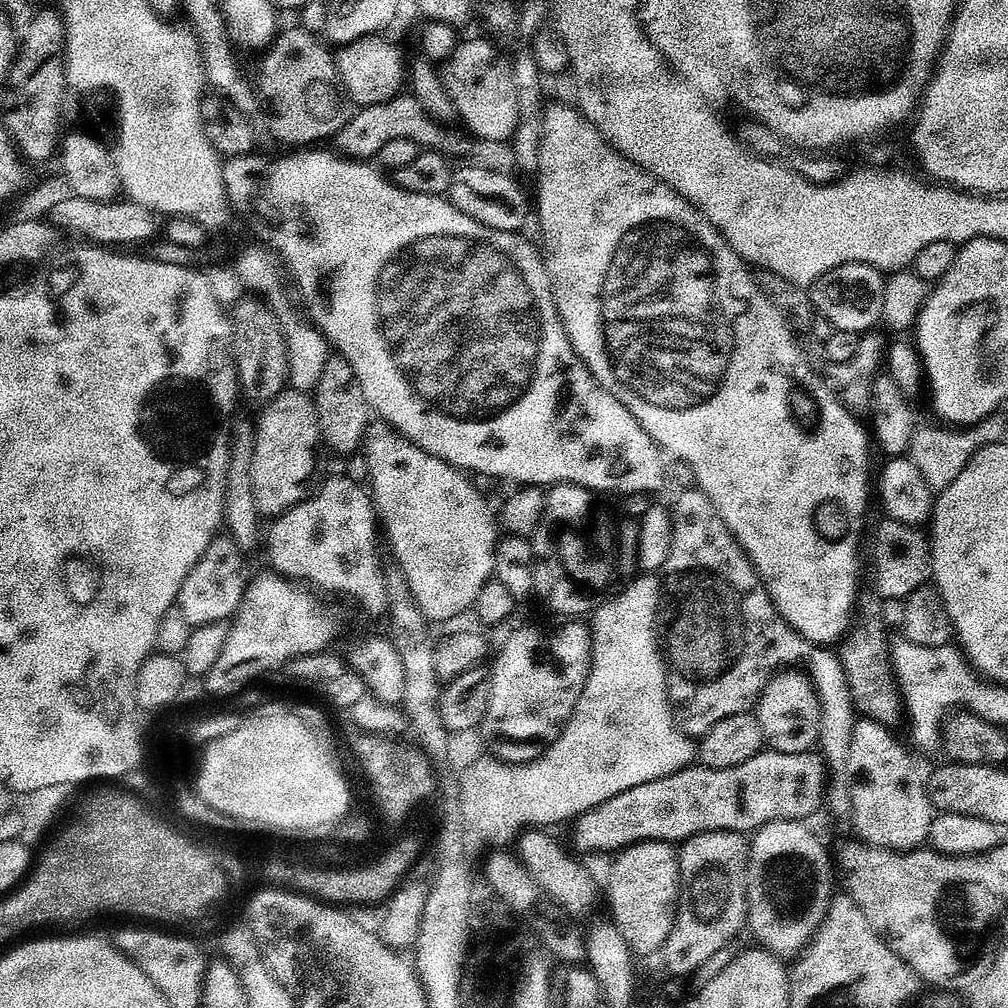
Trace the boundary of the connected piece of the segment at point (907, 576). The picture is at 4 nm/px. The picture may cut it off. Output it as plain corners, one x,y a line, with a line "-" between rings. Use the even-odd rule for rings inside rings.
881,519
872,536
872,584
884,600
907,600
914,590
925,587
932,575
932,546
919,527

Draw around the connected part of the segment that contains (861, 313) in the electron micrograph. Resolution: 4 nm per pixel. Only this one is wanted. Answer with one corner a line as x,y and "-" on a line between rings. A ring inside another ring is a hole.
843,264
818,278
807,289
808,301
812,303
815,315
826,318
837,332
868,334
881,323
883,314
883,292
886,276
878,268
865,264

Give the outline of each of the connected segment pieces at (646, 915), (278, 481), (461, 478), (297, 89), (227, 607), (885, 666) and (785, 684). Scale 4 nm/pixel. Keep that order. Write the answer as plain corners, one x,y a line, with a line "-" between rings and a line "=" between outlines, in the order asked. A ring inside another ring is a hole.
645,842
625,848
613,860
616,861
613,862
612,873
608,876
608,908
612,911
611,923
633,953
659,953
667,944
668,936
672,932
674,909
678,904
680,862
677,849
668,842
=
285,390
276,400
269,403
267,407
263,409
259,414
260,421
256,424
256,445
252,448
252,496
254,499
254,505
260,511
260,515
264,518
275,518
280,516
283,512
288,512
296,504
301,504
302,501
309,495
310,487
308,483
312,480
312,475
316,472
316,447
321,447
322,437
320,435
320,423
316,417
316,409
314,407
314,400
309,393
299,390
=
388,426
373,427
362,444
362,456
368,459
368,476
372,479
370,495
375,503
382,532
392,543
399,571
429,622
452,620
475,605
480,591
493,579
492,568
498,564
498,524
484,505
485,497
472,487
471,479
444,460
423,452
417,444
=
303,26
295,27
289,32
281,31
267,49
268,57
260,68
260,92
272,107
268,128
282,143
292,144
288,146
316,146
327,136
328,139
335,137
342,127
341,93
323,80
323,76
333,75
333,53
328,53
329,49
323,43
320,45
316,41
319,39
=
217,538
212,545
204,551
204,557
190,570
188,577
182,582
180,595
178,597
178,611
183,616
189,629
195,630
204,628
207,624
224,624
235,617
240,608
240,603
244,601
244,590
246,579
244,580
244,564
240,561
242,552
231,539
=
872,620
866,621
860,629
858,628
838,648
840,669
843,670
848,683
852,707
863,719
878,722
889,730
895,729
894,726
899,720
901,723
904,708
892,670
891,658
888,657
888,636
=
784,674
776,678
781,680
773,679
761,692
754,709
754,719
764,734
767,747
773,752
798,754
811,752
814,748
813,737
811,740
808,735
811,732
813,735
818,728
818,701
811,683
803,675
796,675
800,674

